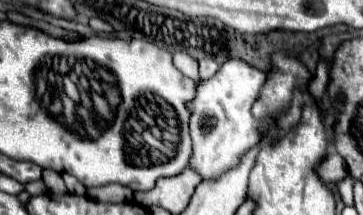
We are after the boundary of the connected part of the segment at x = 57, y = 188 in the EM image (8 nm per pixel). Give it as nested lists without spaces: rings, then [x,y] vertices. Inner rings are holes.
[[[44,169],[42,181],[46,183],[48,191],[52,191],[52,193],[66,193],[66,185],[64,185],[64,181],[62,181],[60,173],[56,173],[56,171],[50,171],[50,169]]]

